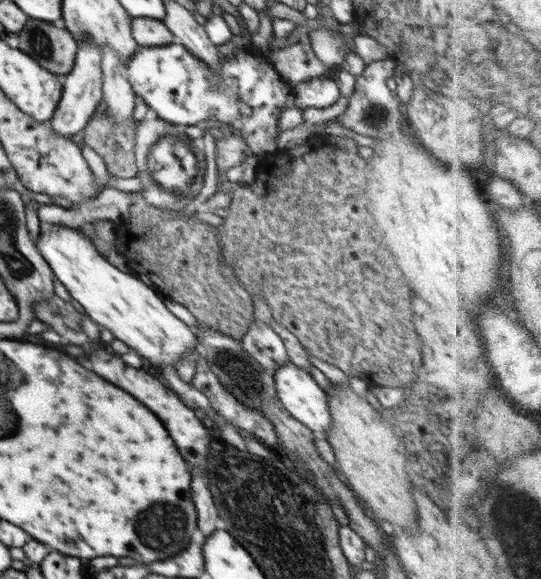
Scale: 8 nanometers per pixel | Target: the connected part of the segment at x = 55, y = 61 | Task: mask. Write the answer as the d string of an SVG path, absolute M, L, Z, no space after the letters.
M30 17L18 38L18 50L52 74L67 75L73 69L78 43L67 29Z

